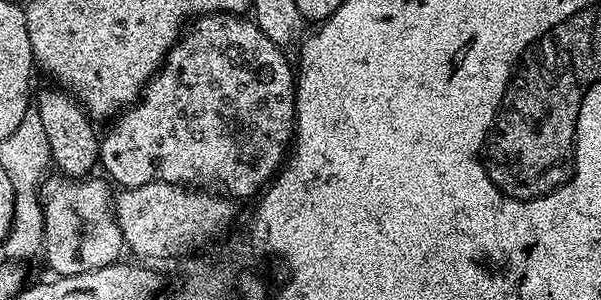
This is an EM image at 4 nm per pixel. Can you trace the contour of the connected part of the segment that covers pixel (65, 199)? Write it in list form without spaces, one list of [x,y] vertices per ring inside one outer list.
[[[51,174],[39,189],[45,218],[41,256],[47,259],[55,276],[89,274],[93,270],[101,270],[101,266],[116,263],[122,257],[119,255],[125,252],[123,231],[119,229],[115,217],[112,185],[106,179],[95,179]]]

